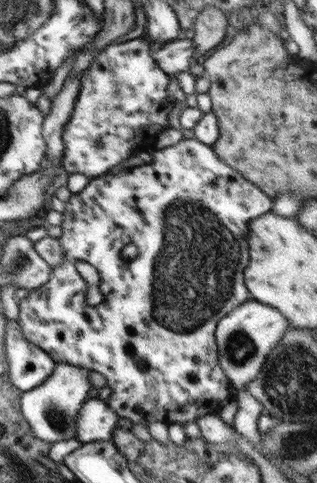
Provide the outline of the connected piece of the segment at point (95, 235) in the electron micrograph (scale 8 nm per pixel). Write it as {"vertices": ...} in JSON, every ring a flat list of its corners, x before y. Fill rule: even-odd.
{"vertices":[[194,137,183,139,171,146,155,149,152,152,152,162,149,164,124,168,117,173,107,172,100,177,90,179,83,191,72,194,69,203,65,203,65,212,62,214,63,222,61,222,63,236,58,239,63,253,65,253,63,262,53,267,51,278,47,280,47,283,37,289,30,290,27,297,18,302,19,327,23,331,23,337,46,351,56,362,71,363,71,365,101,373,107,379,107,386,111,390,111,396,107,400,108,406,115,411,119,418,129,419,132,425,137,425,137,423,148,425,148,423,161,421,168,426,173,423,184,426,185,423,196,422,197,418,218,413,223,405,227,405,229,400,235,398,236,389,218,362,216,325,223,316,228,315,241,303,253,301,244,282,244,269,249,265,250,256,248,248,249,222,257,216,269,213,273,206,272,201,259,187,244,179,236,169,221,162,212,146,201,143],[129,243,133,243,139,253,135,259,125,261,121,257,121,249],[77,260,87,261,97,269,100,276,100,291,105,296,105,300,100,305,91,307,87,304,87,282,75,268]]}

